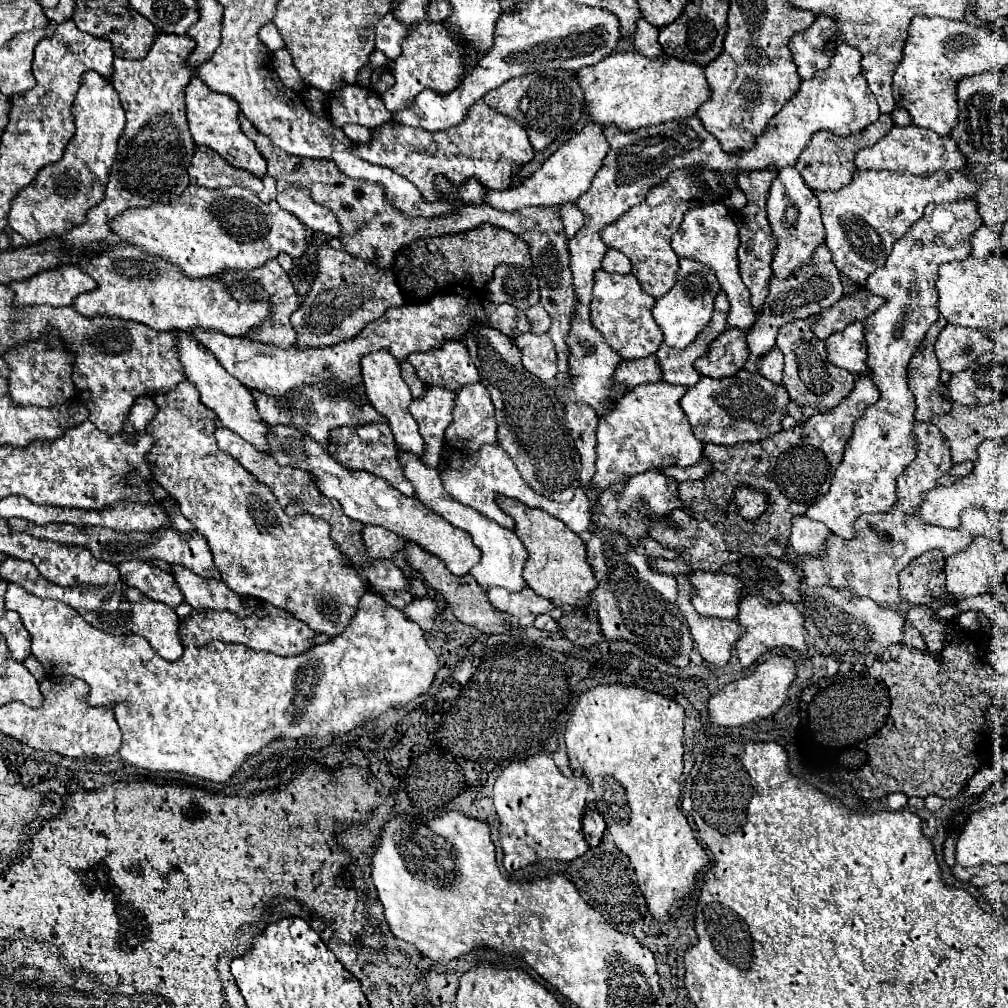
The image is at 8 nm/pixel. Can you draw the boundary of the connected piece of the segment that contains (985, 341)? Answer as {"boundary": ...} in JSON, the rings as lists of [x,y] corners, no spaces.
{"boundary":[[[948,324],[934,346],[940,368],[954,374],[968,368],[980,354],[990,352],[996,344],[986,336],[988,330],[960,328]]]}

